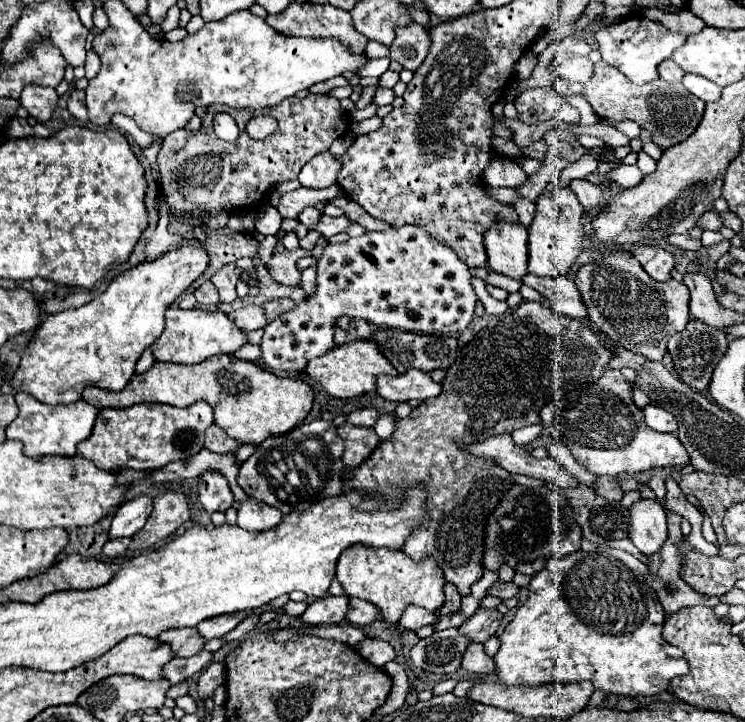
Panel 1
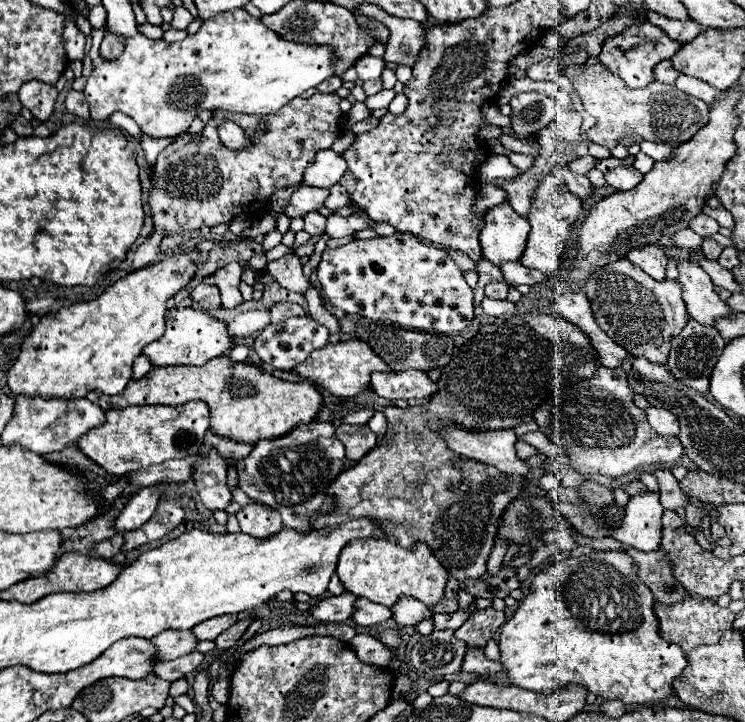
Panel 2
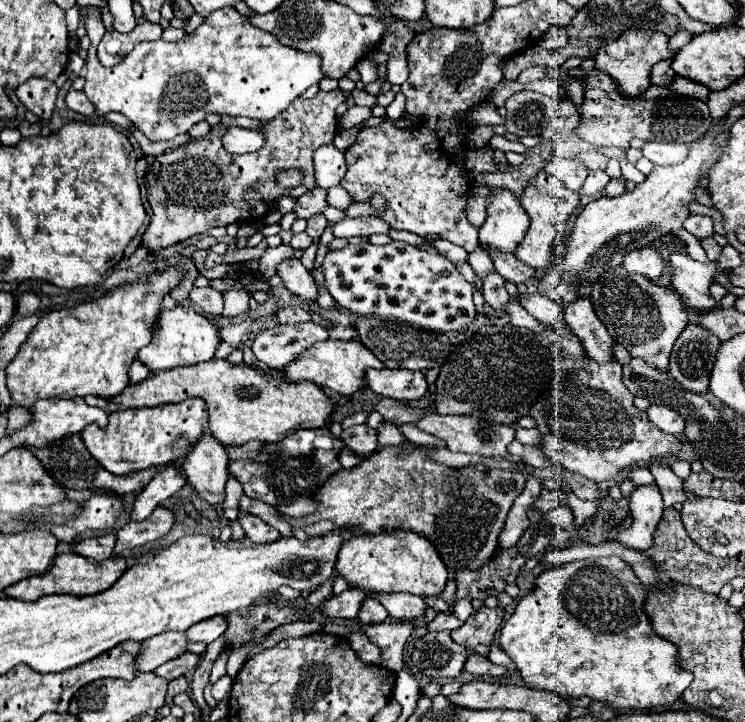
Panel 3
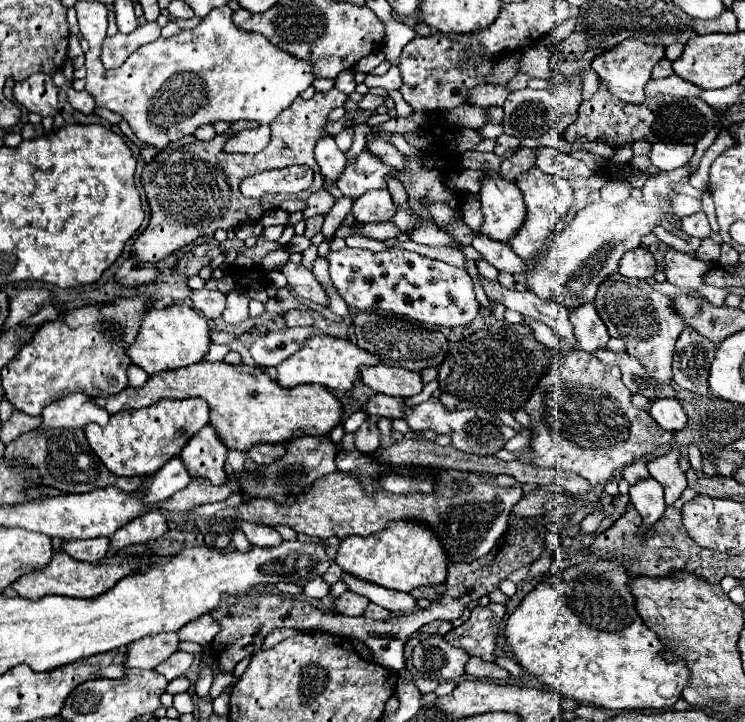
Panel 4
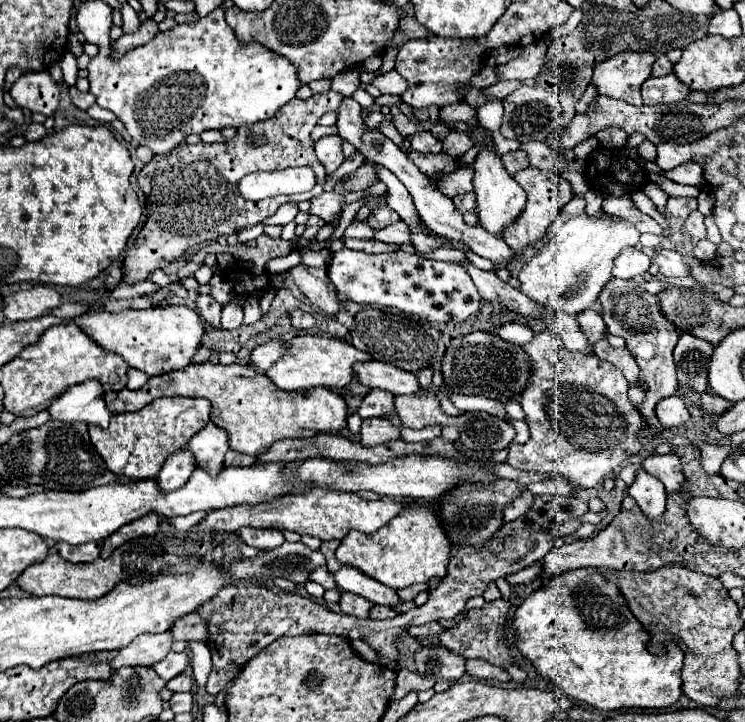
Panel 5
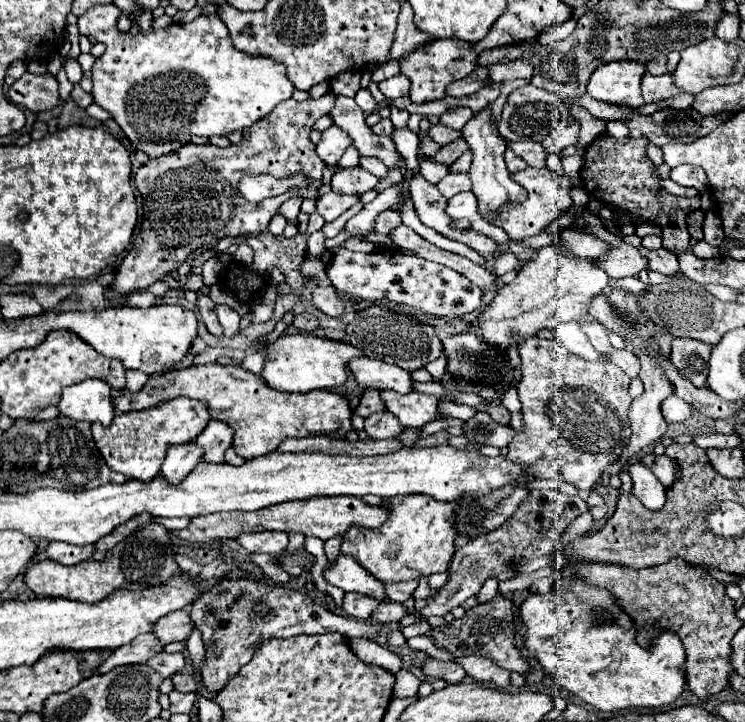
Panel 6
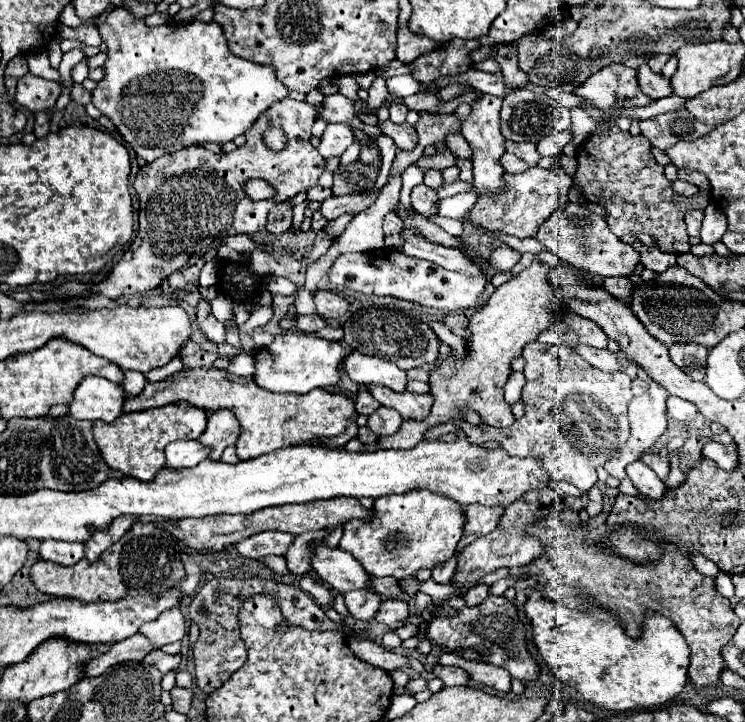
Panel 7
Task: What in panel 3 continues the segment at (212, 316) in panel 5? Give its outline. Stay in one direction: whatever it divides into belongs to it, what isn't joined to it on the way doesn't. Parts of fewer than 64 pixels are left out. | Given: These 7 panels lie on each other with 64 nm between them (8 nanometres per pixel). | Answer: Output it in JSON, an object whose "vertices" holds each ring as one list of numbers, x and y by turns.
{"vertices":[[206,286,206,288,192,288,190,300,194,304,198,304,210,316,222,314,222,294,218,290,210,288,210,286]]}

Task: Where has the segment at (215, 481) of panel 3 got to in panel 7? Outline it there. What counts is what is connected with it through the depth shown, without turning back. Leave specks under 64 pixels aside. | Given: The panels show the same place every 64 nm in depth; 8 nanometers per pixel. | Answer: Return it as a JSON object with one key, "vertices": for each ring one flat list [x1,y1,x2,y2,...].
{"vertices":[[218,410,208,414,208,428,198,438,200,444,212,448,210,460,220,460,224,448,236,444,240,434,240,426,236,424,236,418,228,410]]}

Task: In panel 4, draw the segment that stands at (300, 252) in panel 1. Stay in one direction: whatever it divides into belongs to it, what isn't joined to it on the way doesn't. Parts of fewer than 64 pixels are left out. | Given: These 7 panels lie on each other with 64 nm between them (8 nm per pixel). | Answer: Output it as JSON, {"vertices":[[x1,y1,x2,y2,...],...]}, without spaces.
{"vertices":[[288,262,282,266,282,274,288,278,288,288,292,288,300,298,306,298,316,304,328,304,328,296,324,294,322,286,314,278,314,274,304,268,302,264]]}

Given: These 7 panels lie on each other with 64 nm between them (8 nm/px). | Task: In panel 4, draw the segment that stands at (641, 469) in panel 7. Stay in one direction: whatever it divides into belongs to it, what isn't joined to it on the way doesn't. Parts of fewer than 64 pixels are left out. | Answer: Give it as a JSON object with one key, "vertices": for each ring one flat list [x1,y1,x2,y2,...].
{"vertices":[[652,478,640,480,630,488,628,496,630,496,630,502,634,504,634,508,638,510,644,528,650,530,660,520,660,516,664,514,664,508,666,508,664,492,662,492,660,484,656,484,656,480,652,480]]}

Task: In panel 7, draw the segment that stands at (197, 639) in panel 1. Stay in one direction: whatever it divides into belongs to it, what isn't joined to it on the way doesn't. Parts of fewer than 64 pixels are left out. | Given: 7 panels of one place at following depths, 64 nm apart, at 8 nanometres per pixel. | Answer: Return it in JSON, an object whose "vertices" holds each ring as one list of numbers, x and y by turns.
{"vertices":[[142,634,130,636,130,640,122,640,120,644,112,644,104,656,98,656,96,660,92,660,92,664,88,664,86,676,100,676,106,672,106,668,110,668,114,664,142,662,144,656,150,654,152,650,154,650,154,646,146,636,142,636]]}

